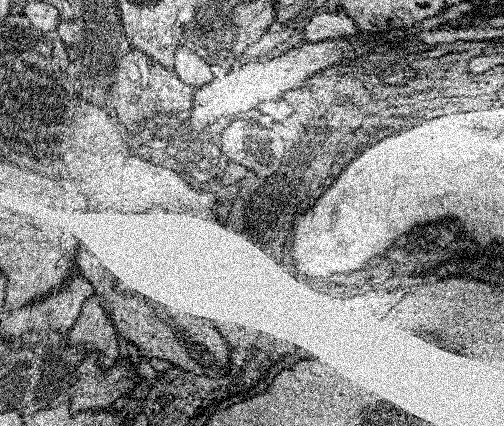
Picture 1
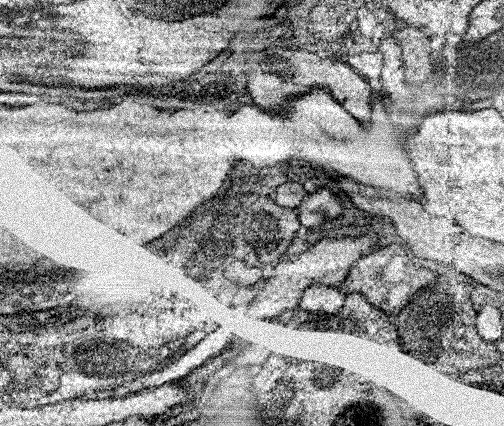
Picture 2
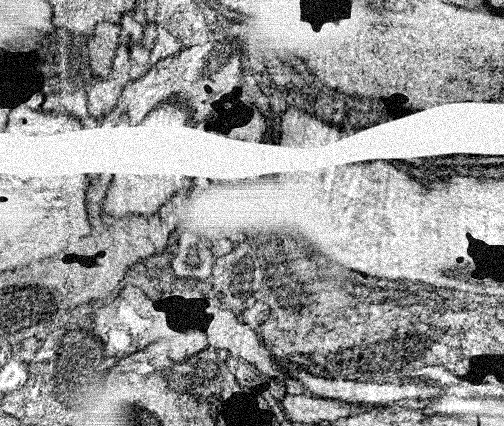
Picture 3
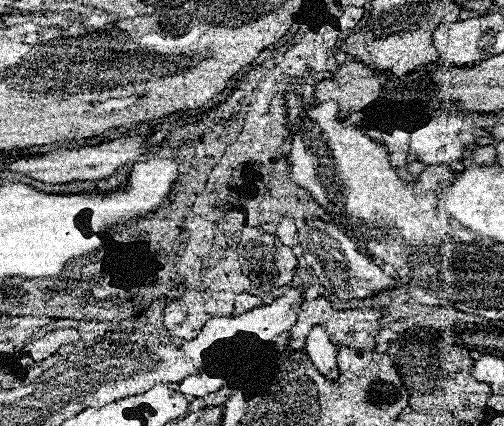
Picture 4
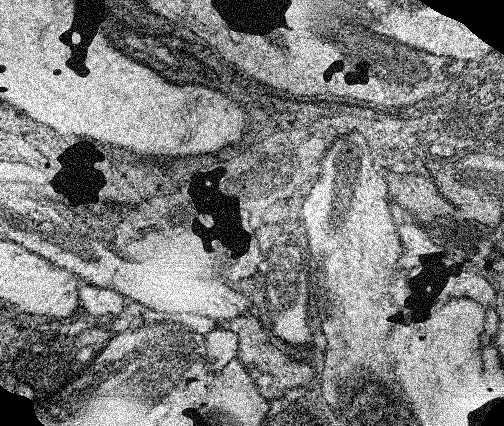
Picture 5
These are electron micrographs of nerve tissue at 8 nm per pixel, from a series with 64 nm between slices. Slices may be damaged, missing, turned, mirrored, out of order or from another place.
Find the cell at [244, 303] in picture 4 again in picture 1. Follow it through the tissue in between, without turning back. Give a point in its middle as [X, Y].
[278, 110]

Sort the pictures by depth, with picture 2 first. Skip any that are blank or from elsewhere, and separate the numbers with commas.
2, 3, 1, 5, 4

